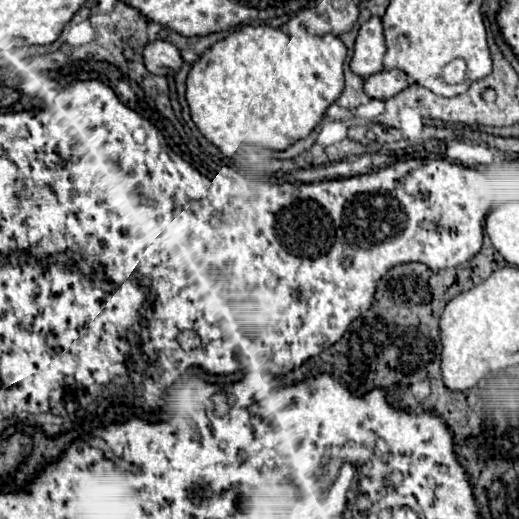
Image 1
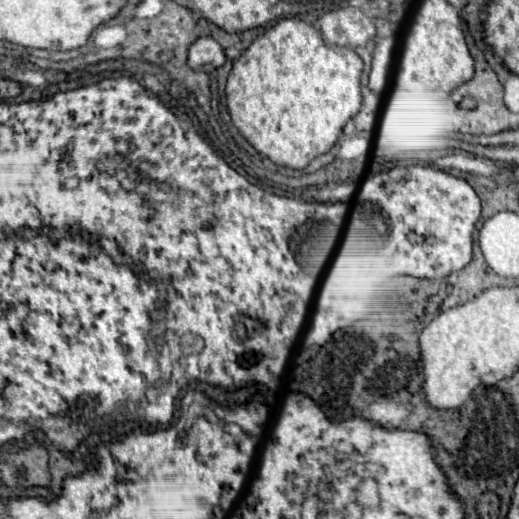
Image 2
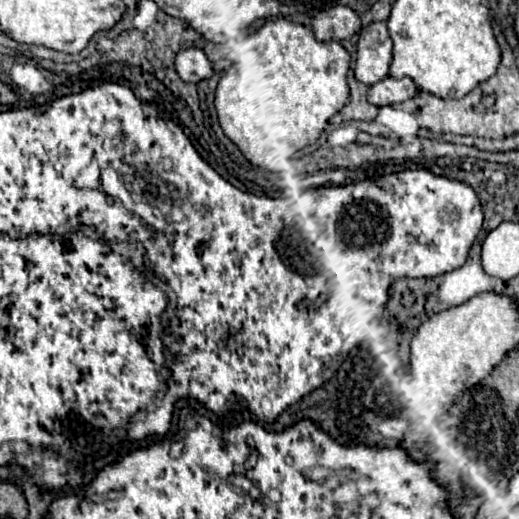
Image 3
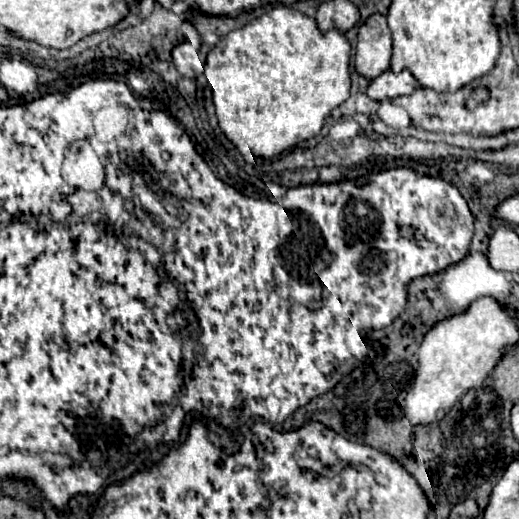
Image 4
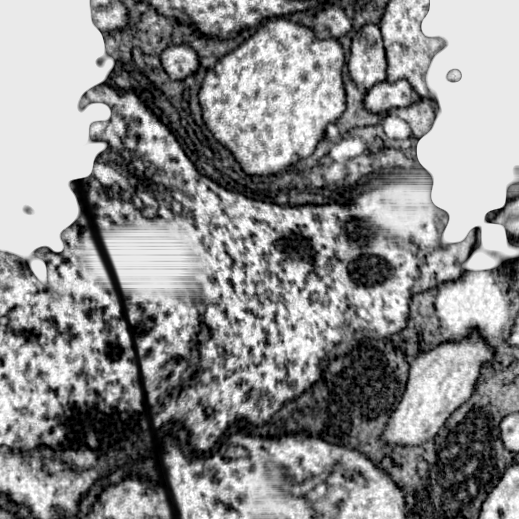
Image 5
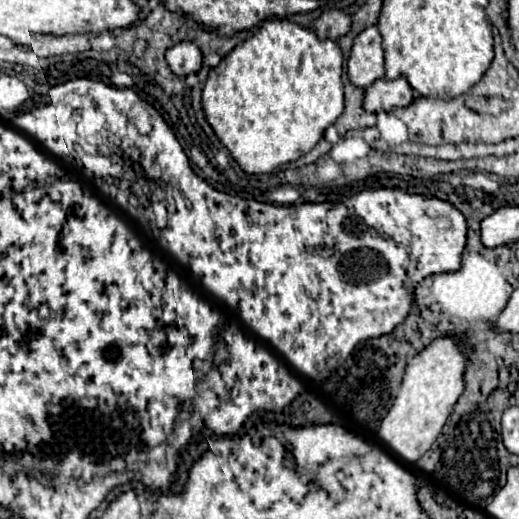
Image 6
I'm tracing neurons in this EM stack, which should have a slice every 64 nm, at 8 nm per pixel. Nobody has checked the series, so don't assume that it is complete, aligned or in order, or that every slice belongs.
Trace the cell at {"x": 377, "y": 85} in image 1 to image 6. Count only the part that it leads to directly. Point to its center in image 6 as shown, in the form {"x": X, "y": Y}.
{"x": 382, "y": 96}

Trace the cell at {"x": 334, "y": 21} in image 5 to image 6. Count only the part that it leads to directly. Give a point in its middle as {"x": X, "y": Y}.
{"x": 330, "y": 25}

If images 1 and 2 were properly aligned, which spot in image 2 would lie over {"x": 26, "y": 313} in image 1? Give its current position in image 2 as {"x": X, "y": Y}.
{"x": 34, "y": 302}

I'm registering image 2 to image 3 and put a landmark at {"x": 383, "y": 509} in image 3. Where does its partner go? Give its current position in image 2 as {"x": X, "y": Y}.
{"x": 371, "y": 496}

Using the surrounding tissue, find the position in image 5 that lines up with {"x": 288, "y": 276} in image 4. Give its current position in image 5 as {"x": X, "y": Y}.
{"x": 278, "y": 261}

